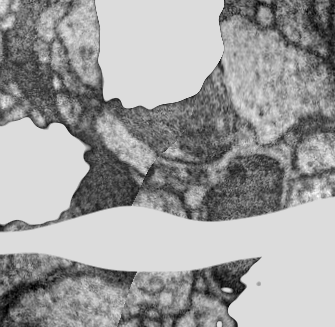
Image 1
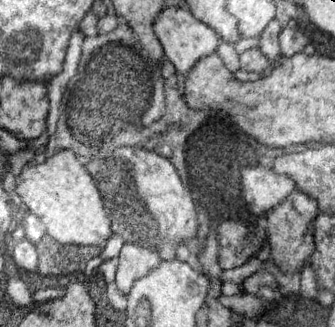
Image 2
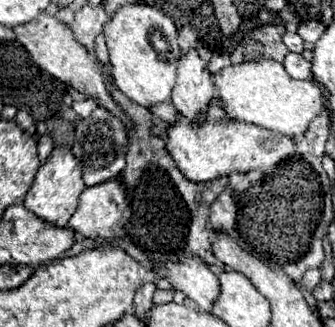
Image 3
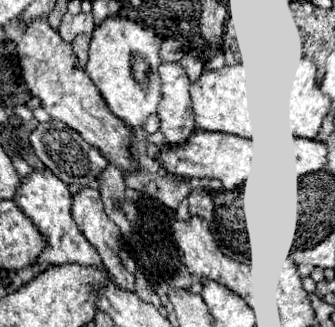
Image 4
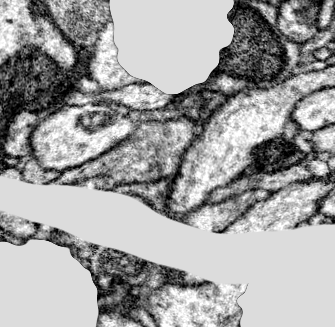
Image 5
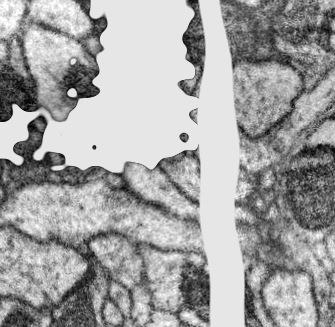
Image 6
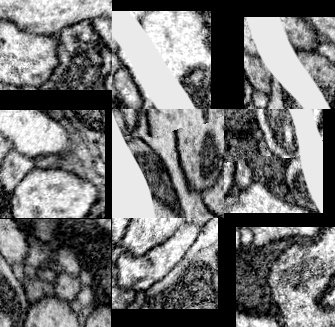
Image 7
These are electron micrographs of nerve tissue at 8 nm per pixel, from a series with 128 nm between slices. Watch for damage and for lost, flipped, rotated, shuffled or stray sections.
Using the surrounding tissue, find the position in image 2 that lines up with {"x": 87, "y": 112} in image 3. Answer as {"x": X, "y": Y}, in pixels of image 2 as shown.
{"x": 250, "y": 276}

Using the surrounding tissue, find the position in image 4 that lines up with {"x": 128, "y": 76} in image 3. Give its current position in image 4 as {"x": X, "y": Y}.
{"x": 100, "y": 78}

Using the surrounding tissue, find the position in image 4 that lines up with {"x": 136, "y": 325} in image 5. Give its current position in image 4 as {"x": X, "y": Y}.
{"x": 9, "y": 179}

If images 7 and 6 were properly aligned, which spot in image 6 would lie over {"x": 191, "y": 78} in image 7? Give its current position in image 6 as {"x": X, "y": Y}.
{"x": 59, "y": 72}

